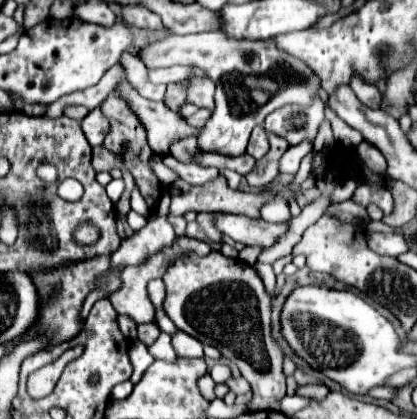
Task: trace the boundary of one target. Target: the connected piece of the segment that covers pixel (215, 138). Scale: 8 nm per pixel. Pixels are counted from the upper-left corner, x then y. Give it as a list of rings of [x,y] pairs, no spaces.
[[[223,30],[203,32],[191,36],[171,34],[165,40],[149,44],[141,50],[141,60],[147,68],[167,68],[173,64],[199,66],[207,78],[217,84],[215,110],[199,136],[199,148],[205,152],[217,152],[223,156],[245,154],[251,130],[263,124],[263,118],[285,104],[309,106],[313,98],[319,98],[321,82],[305,62],[277,50],[275,38],[247,40],[227,36]]]

